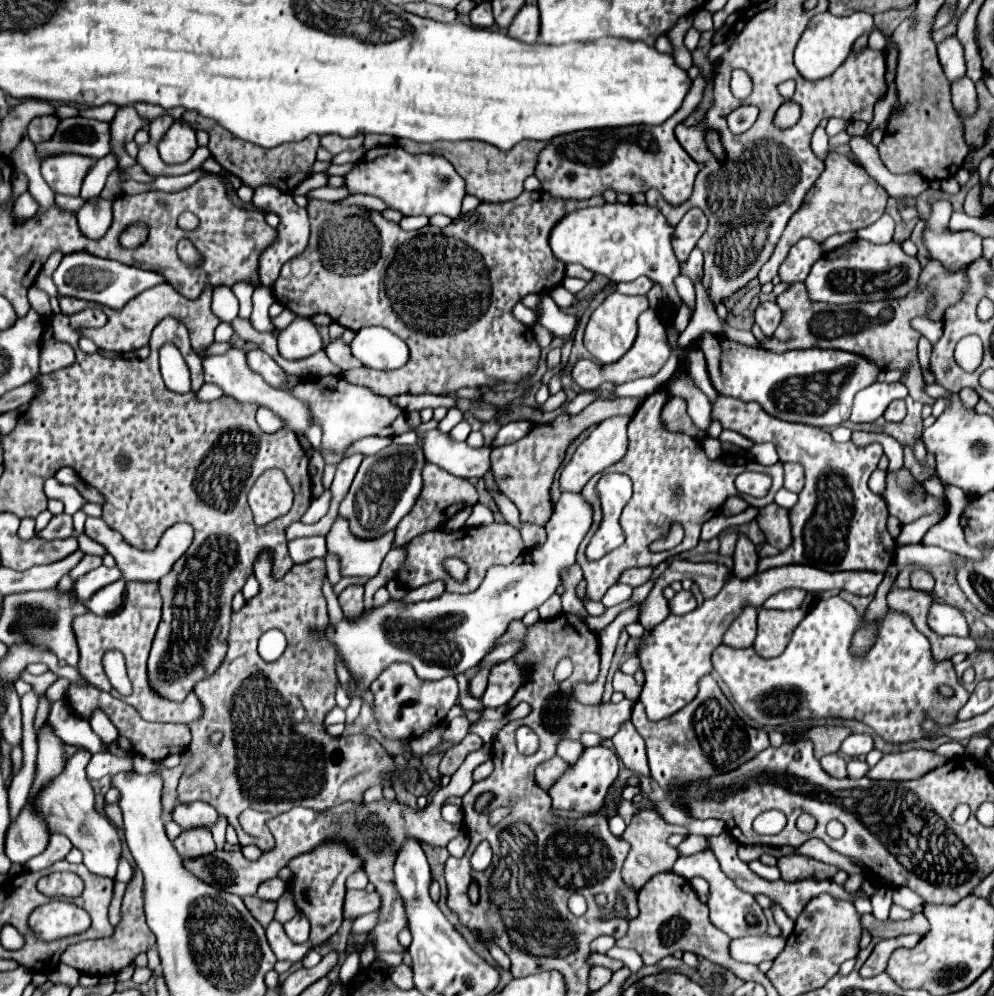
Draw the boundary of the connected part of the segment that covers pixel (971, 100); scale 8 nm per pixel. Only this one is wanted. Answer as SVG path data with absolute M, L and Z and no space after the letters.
M963 78L963 82L953 84L953 106L963 118L969 118L977 112L977 92L975 84L969 78Z

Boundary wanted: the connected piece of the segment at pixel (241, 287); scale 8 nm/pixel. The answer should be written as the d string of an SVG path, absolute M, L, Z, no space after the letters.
M239 282L239 284L231 286L231 290L237 296L239 306L241 306L239 316L241 318L249 318L251 316L251 294L253 294L253 286L249 282Z

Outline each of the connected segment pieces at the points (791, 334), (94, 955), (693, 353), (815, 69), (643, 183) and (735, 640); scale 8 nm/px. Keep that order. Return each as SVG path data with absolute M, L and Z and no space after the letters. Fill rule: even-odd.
M929 260L921 272L919 286L915 292L911 292L903 300L881 300L881 302L865 302L865 304L819 304L813 302L807 296L807 288L803 282L795 282L785 294L777 296L779 308L783 310L783 320L775 334L763 342L767 350L773 352L787 352L795 348L839 348L847 352L859 352L879 364L883 370L891 368L907 368L909 374L901 380L907 388L913 400L921 404L933 404L933 398L925 392L925 380L917 362L917 342L921 334L911 326L913 318L927 318L931 322L943 320L943 312L947 306L959 302L963 298L963 292L967 290L967 270L955 272L943 272L943 264L935 264L935 260ZM931 292L935 292L935 312L927 312L927 304L931 302Z
M135 866L133 878L129 880L125 896L123 896L121 922L119 922L119 926L115 926L113 936L101 938L101 940L85 940L85 942L73 944L73 946L69 946L63 952L61 962L67 964L67 966L77 968L81 974L89 974L89 976L99 976L101 978L101 976L117 974L119 970L129 966L139 952L147 952L151 948L157 948L157 944L155 944L155 936L149 932L147 922L145 922L145 912L143 912L143 874Z
M696 344L690 348L687 358L687 369L693 382L707 394L709 402L715 404L715 400L717 400L719 394L715 392L715 388L713 388L713 384L709 380L709 372L707 372L704 355Z
M823 12L811 18L807 30L803 32L797 48L795 48L795 64L797 70L807 78L807 80L823 80L827 76L831 76L841 64L843 60L847 60L851 46L855 44L855 40L861 34L869 34L869 46L875 50L883 50L885 48L885 38L883 34L877 30L873 16L867 12L855 12L851 16L833 16L831 12Z
M699 74L683 102L683 108L675 112L669 120L659 126L625 126L625 128L603 128L603 130L583 130L571 132L567 136L555 136L547 142L535 166L535 176L541 182L543 192L559 196L561 200L587 200L607 190L615 194L639 194L647 190L659 190L659 194L671 204L683 204L691 192L693 182L699 172L699 164L693 162L687 152L675 140L675 126L681 124L693 108L701 102L703 90L707 86L707 76Z
M747 606L728 628L723 644L733 648L749 648L757 634L757 609Z

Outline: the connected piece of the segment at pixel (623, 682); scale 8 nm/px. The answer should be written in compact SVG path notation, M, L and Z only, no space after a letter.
M617 670L615 676L613 676L613 688L619 690L619 692L623 692L625 698L631 698L631 700L637 700L639 692L641 692L641 688L637 686L634 677L623 674L621 670Z

